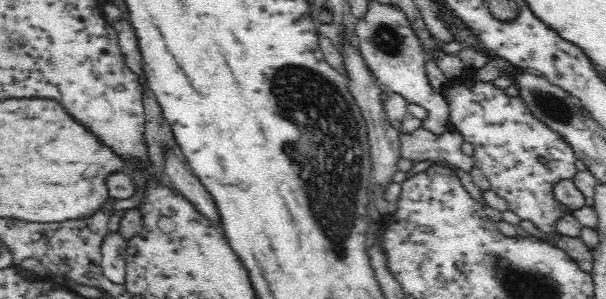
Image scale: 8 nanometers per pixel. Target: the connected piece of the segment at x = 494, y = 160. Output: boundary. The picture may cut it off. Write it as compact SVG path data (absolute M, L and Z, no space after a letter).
M464 68L462 76L447 78L445 82L447 84L439 92L446 108L444 126L453 129L471 144L473 148L469 154L471 166L486 176L488 190L499 196L513 214L529 220L539 241L553 245L553 240L560 235L557 232L557 222L568 211L568 208L553 194L553 183L560 178L571 178L576 169L576 154L569 141L563 138L563 134L557 129L537 118L519 94L509 94L491 80L483 80L475 68Z

